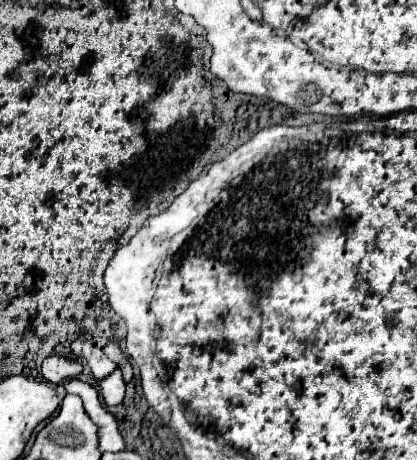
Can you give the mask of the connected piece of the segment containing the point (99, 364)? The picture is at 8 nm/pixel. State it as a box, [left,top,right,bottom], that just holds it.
[72,341,116,379]

